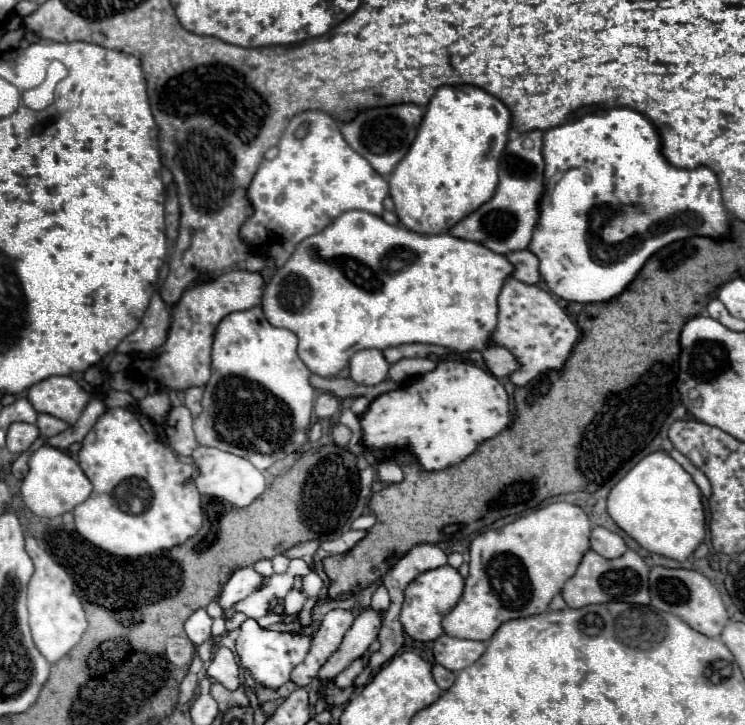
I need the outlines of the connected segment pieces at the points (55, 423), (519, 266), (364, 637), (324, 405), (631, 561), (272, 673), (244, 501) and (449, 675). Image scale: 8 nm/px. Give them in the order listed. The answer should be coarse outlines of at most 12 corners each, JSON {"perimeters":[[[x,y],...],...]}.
{"perimeters":[[[38,414],[36,426],[44,438],[68,428],[64,420]],[[530,250],[506,254],[516,266],[514,278],[540,282],[540,264]],[[364,608],[322,666],[328,684],[378,638],[386,612]],[[320,394],[314,414],[328,420],[338,414],[340,398]],[[588,550],[564,584],[570,608],[650,604],[648,566],[634,550]],[[248,618],[236,652],[264,686],[282,686],[310,650],[302,634]],[[198,446],[200,494],[250,506],[266,490],[246,458]],[[440,664],[432,668],[432,676],[442,690],[452,686],[456,674]]]}

